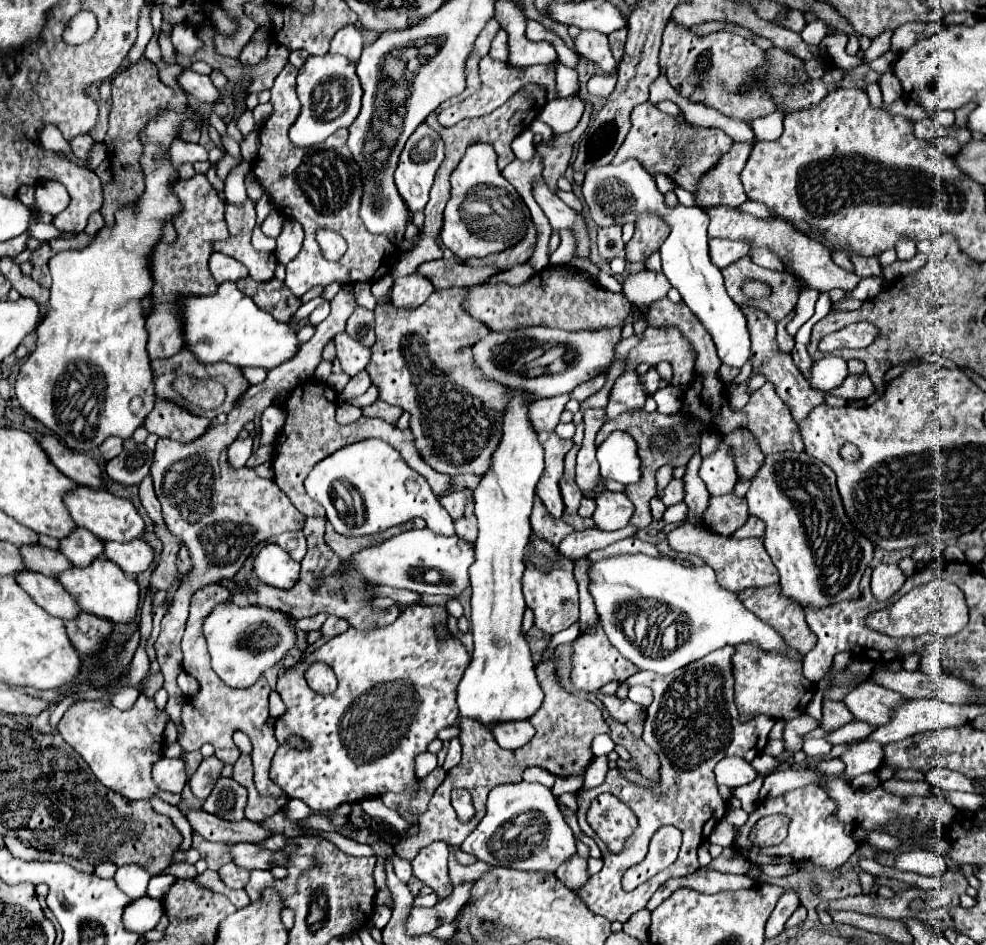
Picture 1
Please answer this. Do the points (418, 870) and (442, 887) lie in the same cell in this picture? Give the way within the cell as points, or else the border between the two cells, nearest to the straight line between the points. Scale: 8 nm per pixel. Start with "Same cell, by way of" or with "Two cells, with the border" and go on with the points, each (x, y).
Same cell, by way of (430, 879)

